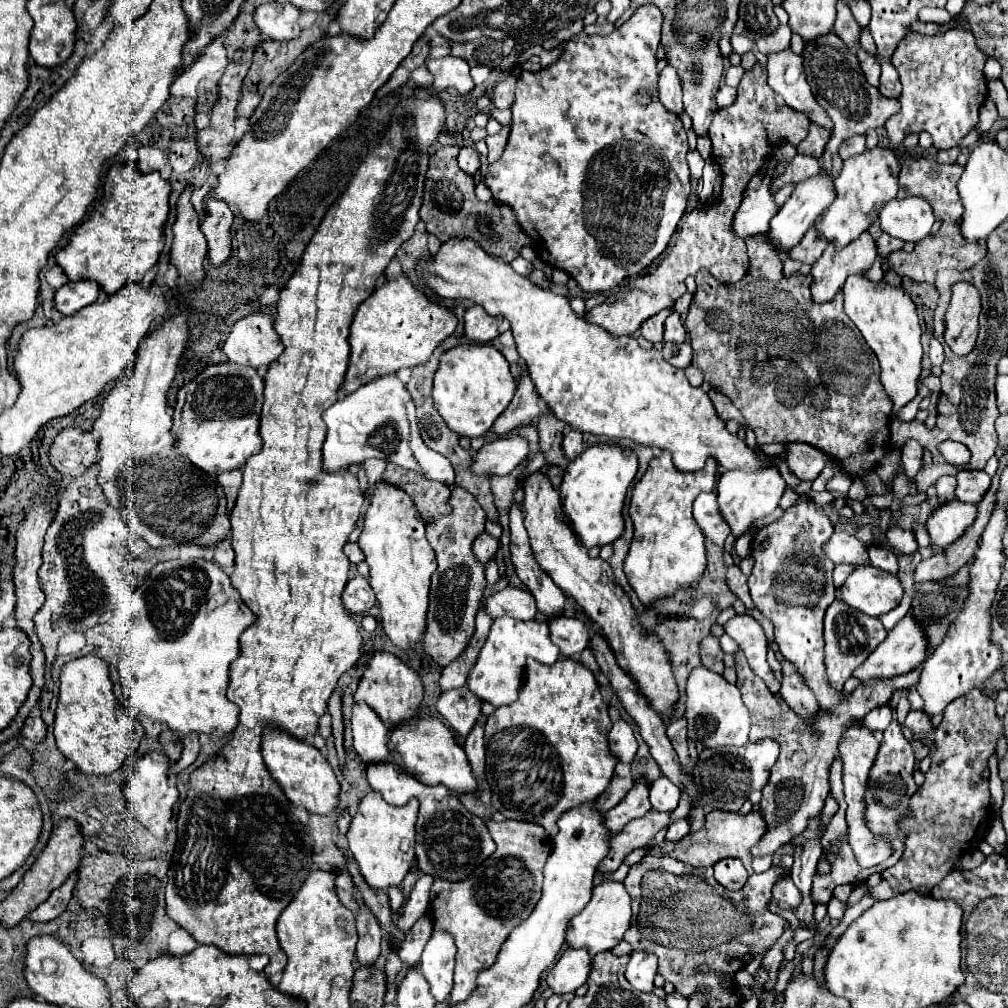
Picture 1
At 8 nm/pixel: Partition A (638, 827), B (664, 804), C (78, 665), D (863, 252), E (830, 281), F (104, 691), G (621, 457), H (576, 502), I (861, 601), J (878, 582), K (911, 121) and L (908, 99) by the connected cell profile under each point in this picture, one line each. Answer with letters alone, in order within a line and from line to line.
A
B
C F
D E
G H
I J
K L

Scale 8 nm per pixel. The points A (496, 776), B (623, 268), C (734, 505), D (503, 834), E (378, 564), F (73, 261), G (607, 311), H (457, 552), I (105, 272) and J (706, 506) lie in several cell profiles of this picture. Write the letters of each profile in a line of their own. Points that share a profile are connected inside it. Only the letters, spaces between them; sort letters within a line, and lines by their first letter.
A
B
C
D
E
F I
G
H
J

